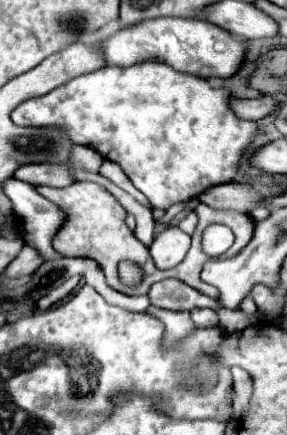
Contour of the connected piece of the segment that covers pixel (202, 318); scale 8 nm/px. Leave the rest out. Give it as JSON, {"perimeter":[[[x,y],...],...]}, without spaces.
{"perimeter":[[[193,308],[191,310],[191,318],[195,320],[195,324],[199,326],[199,324],[205,324],[205,328],[211,324],[211,316],[217,316],[213,310],[209,310],[209,308]]]}

